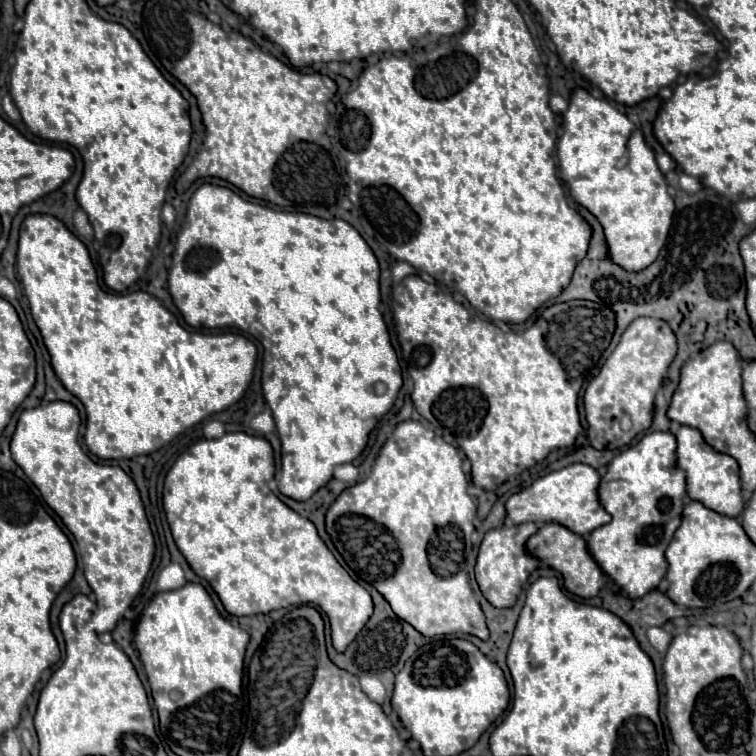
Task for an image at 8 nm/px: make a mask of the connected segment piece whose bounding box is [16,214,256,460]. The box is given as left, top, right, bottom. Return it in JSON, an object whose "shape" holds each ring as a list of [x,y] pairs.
{"shape":[[[30,214],[20,226],[16,266],[32,318],[50,352],[62,386],[86,408],[84,444],[102,460],[152,454],[180,432],[242,398],[254,364],[256,346],[242,334],[202,334],[182,328],[154,296],[146,292],[114,294],[100,288],[86,246],[54,216]]]}

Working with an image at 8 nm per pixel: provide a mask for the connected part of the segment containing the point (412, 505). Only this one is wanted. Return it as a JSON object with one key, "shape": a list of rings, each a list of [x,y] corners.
{"shape":[[[406,420],[394,428],[392,436],[382,446],[372,472],[364,480],[342,490],[326,510],[326,532],[348,568],[358,578],[372,584],[392,606],[394,614],[426,638],[462,632],[488,640],[482,608],[472,594],[464,570],[466,562],[474,558],[472,532],[476,518],[476,504],[466,488],[468,480],[458,450],[420,422]]]}

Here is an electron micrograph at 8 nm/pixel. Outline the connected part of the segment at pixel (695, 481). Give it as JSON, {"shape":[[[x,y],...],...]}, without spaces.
{"shape":[[[680,426],[676,432],[676,464],[686,472],[686,494],[690,500],[702,502],[706,508],[722,514],[722,516],[738,516],[744,510],[744,496],[738,478],[738,464],[734,458],[726,454],[714,452],[702,438],[696,428]]]}

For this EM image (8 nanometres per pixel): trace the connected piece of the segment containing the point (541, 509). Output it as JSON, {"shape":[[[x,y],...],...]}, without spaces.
{"shape":[[[570,464],[562,470],[550,472],[538,478],[532,486],[512,494],[506,500],[506,520],[508,524],[524,524],[524,522],[556,522],[570,528],[574,534],[586,538],[592,530],[610,522],[610,516],[598,502],[598,472],[588,464]]]}

